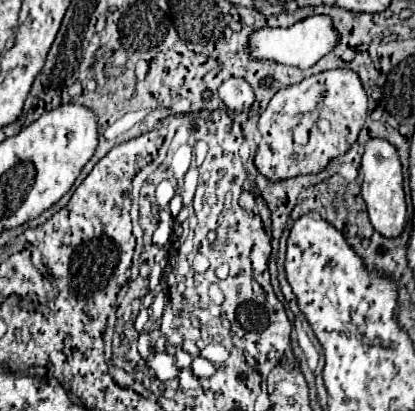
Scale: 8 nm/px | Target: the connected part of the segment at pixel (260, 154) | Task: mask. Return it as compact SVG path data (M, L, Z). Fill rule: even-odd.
M332 69L312 75L302 83L278 91L272 97L268 109L260 115L258 131L262 139L258 143L254 165L256 169L262 169L262 175L268 177L268 181L290 179L304 173L318 173L332 159L344 155L356 143L366 117L368 97L358 75L352 69ZM322 119L330 121L328 133L318 131L318 121ZM298 125L306 127L304 137L296 137Z

